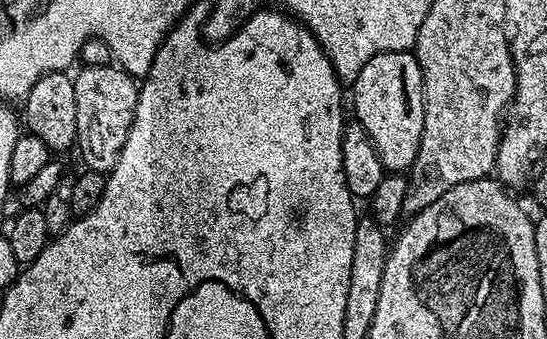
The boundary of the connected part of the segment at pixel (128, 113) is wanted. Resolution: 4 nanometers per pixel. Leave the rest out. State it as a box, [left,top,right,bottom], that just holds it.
[73,65,139,173]

